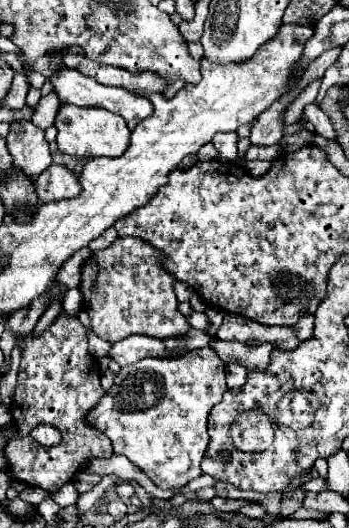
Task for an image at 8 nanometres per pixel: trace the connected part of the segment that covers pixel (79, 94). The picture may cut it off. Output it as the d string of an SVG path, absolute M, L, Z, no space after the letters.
M63 68L57 76L49 78L53 82L53 88L57 90L59 98L63 104L77 104L77 106L95 106L95 108L103 108L103 110L109 110L109 112L115 112L119 116L125 118L127 126L133 130L139 122L143 122L145 118L149 118L153 114L153 104L147 100L147 98L141 98L141 96L135 96L135 94L129 94L125 92L123 88L111 88L111 86L103 86L103 84L97 84L93 82L91 78L75 72L75 70L69 70L69 68Z

